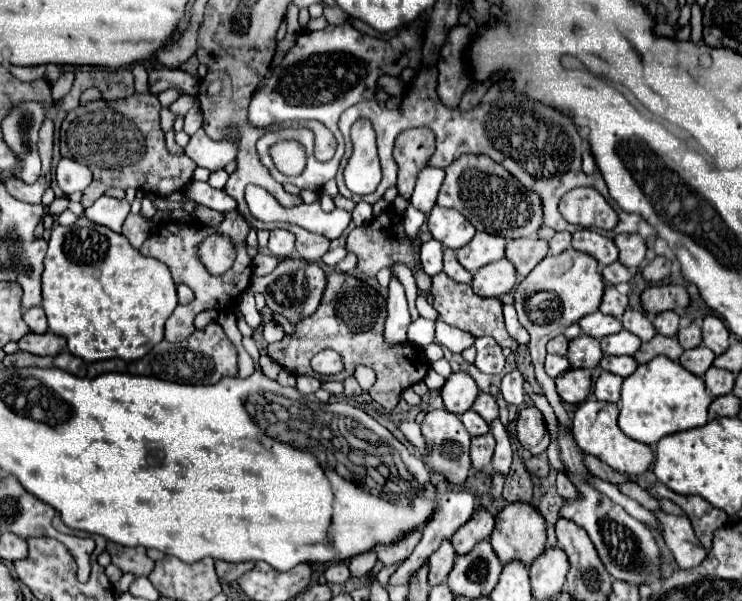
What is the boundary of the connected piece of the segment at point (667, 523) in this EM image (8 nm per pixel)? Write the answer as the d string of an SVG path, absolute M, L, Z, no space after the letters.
M656 510L654 516L660 526L660 534L680 568L698 566L706 558L706 552L698 544L690 520L686 516L674 516L662 510Z

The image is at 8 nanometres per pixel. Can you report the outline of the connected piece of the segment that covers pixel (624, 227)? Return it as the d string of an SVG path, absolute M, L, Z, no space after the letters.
M436 68L430 70L420 70L420 74L416 74L412 88L408 90L408 94L404 96L400 108L396 110L388 110L388 108L380 108L376 100L364 100L356 106L352 106L350 110L346 110L340 118L340 132L344 134L346 140L346 158L352 152L352 144L350 144L350 126L358 120L358 118L368 118L374 126L376 132L376 140L378 140L378 154L380 154L380 164L382 164L382 182L378 186L376 192L372 192L370 196L354 196L342 180L338 182L338 190L342 196L354 200L354 202L368 202L374 204L376 200L382 198L384 192L396 184L396 164L392 164L390 157L391 150L394 148L396 136L406 130L406 128L416 128L416 126L426 126L436 134L436 152L428 158L426 166L436 166L436 168L446 168L452 160L456 160L460 154L488 154L494 162L502 164L510 174L514 174L526 188L530 188L532 192L536 192L542 200L542 212L544 212L544 224L554 228L556 232L560 230L568 230L574 232L576 226L568 224L560 212L558 212L558 200L572 188L580 188L580 186L594 186L600 194L604 194L604 198L610 202L610 206L616 210L618 214L618 224L614 230L606 232L602 230L604 236L614 238L616 234L622 232L636 232L638 222L642 220L638 214L628 214L624 210L620 210L614 200L608 196L606 184L602 180L602 176L596 172L592 176L586 176L580 168L580 152L582 152L582 138L576 130L576 126L572 124L572 120L568 116L558 114L556 110L532 102L530 98L522 96L522 94L512 94L508 90L508 84L504 80L498 80L496 84L492 84L488 88L488 92L484 94L484 100L472 108L470 112L460 112L458 108L450 110L446 108L440 98L436 96L434 84L436 84Z

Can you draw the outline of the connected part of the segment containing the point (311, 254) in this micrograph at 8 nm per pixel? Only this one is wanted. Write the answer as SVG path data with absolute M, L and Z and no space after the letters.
M280 224L282 228L288 228L294 236L296 236L296 252L302 260L308 262L320 262L322 256L328 252L330 248L330 240L324 238L322 234L314 234L308 232L304 228L298 226L290 226L290 224Z

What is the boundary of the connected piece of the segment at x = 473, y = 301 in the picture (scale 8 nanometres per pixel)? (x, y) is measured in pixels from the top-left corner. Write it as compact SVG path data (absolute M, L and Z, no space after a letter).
M444 272L432 276L432 306L438 310L438 318L444 320L450 326L456 326L464 332L470 332L474 338L480 336L492 336L498 346L502 348L510 348L516 350L516 342L514 338L508 336L508 332L504 330L504 318L502 318L502 302L500 298L482 298L478 294L474 294L470 284L458 284L452 282Z

